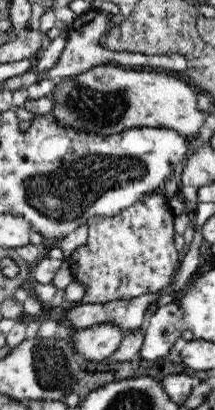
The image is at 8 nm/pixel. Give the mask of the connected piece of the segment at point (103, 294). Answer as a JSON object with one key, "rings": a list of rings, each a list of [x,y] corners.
{"rings":[[[161,191],[140,198],[133,206],[123,209],[117,215],[90,217],[86,222],[88,241],[82,247],[76,247],[76,251],[64,259],[75,279],[86,283],[86,294],[80,303],[104,305],[111,301],[129,300],[149,293],[158,293],[164,287],[169,287],[182,256],[174,246],[177,234],[174,231],[174,221],[175,216],[168,206],[168,199]]]}

